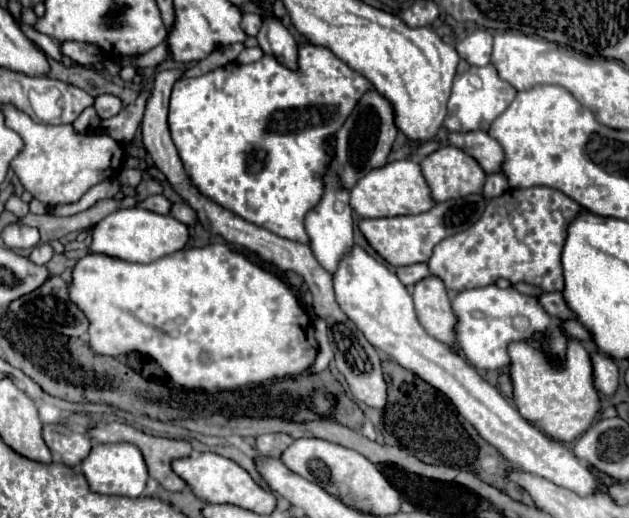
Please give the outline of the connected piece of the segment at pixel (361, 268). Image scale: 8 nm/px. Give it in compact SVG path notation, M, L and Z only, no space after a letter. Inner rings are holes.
M354 245L350 255L334 273L334 291L340 309L356 323L356 327L376 349L384 351L398 365L442 391L456 405L458 413L480 433L480 437L492 443L510 463L532 475L540 475L558 487L576 491L578 495L592 495L592 491L602 487L590 467L576 459L570 449L558 441L552 441L526 419L522 419L518 409L506 401L500 391L488 383L458 351L452 351L448 345L436 341L424 331L416 319L412 295L386 265L378 263L364 249Z

